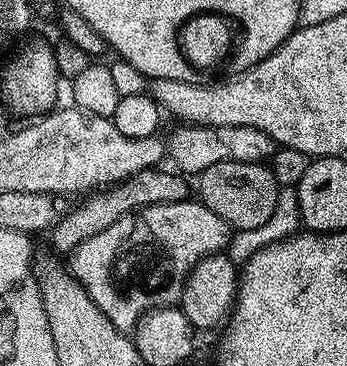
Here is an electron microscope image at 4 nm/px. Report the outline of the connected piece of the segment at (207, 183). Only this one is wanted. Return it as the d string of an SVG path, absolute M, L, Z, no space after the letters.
M221 161L199 172L197 182L198 202L213 209L213 213L217 213L217 217L221 217L221 221L225 221L236 232L257 229L268 221L277 206L280 186L266 162Z

